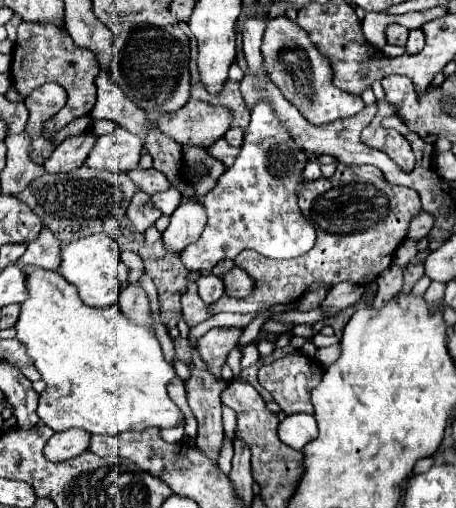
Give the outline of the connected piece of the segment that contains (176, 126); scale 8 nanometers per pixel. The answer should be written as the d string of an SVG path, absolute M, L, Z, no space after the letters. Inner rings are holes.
M189 99L179 111L159 115L157 125L181 145L209 147L231 127L231 111L221 105L217 107L199 99Z

